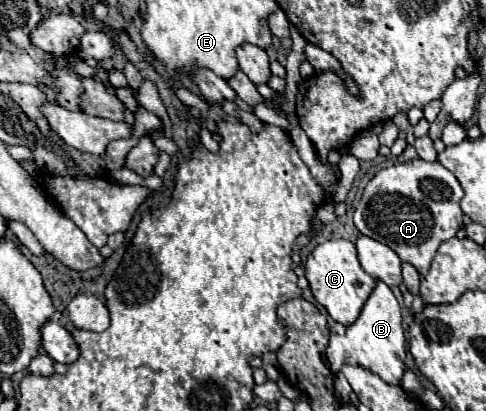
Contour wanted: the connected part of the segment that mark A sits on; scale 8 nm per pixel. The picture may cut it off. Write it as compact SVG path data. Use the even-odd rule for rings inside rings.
M416 158L376 172L366 184L354 210L354 224L360 234L386 244L402 258L402 262L412 264L422 276L426 276L438 246L444 240L454 238L464 226L464 214L460 210L462 196L464 190L450 170L440 162Z

